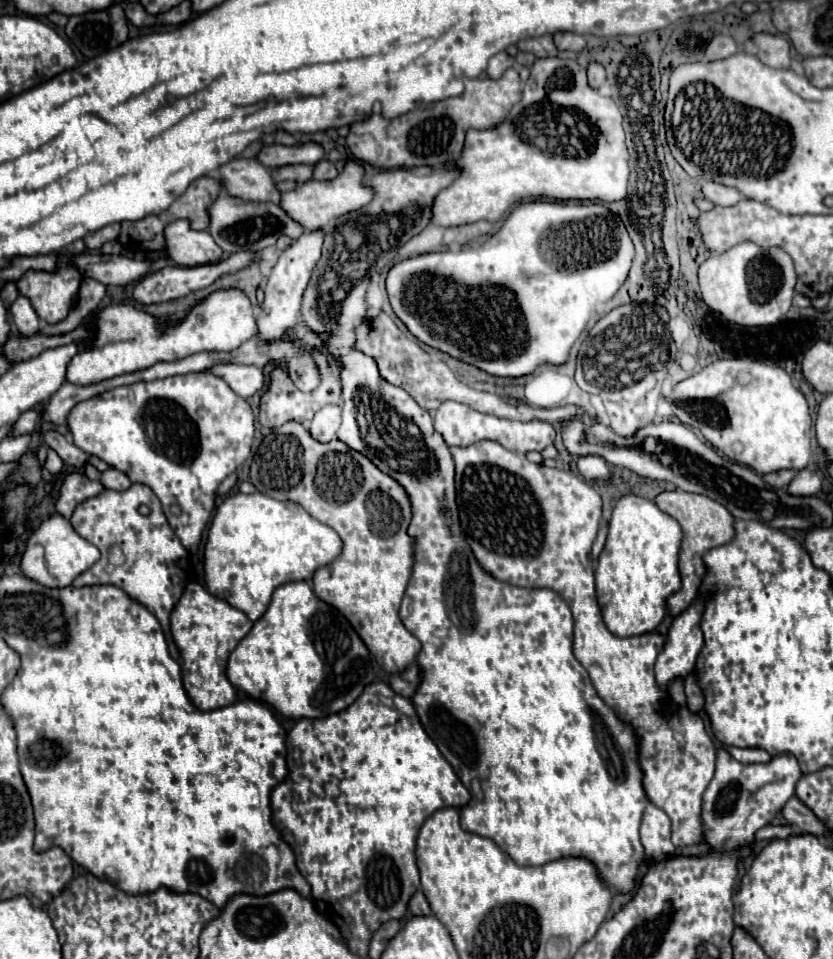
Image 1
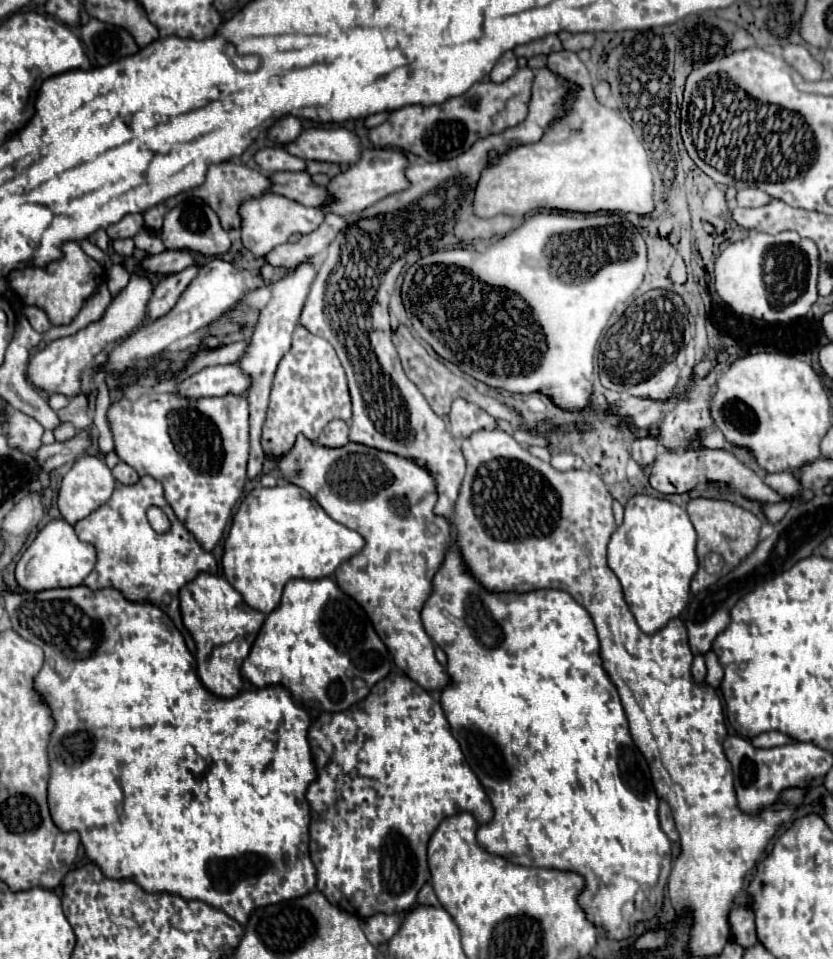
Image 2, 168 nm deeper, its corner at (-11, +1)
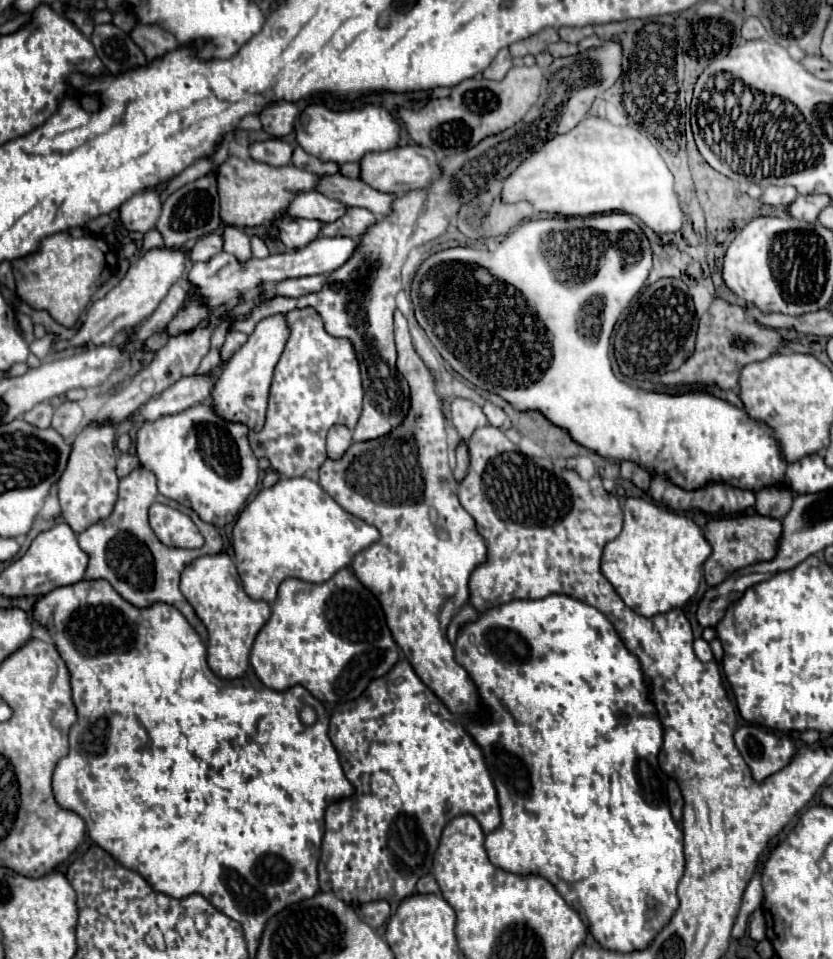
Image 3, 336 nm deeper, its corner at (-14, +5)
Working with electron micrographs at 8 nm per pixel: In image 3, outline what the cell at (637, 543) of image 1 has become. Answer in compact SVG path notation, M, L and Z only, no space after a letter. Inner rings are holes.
M628 498L624 502L624 528L622 532L604 546L602 554L602 574L616 588L620 598L638 614L650 618L664 614L672 608L682 608L698 590L702 580L702 564L710 556L712 548L706 542L702 530L694 524L692 518L672 512L668 508L650 504L642 498Z

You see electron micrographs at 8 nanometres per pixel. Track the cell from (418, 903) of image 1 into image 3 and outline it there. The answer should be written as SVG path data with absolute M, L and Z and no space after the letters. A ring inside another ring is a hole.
M426 874L426 876L422 876L420 880L418 880L418 884L416 884L416 890L418 892L422 892L422 894L438 894L440 890L438 890L438 884L436 884L436 880L434 880L434 876L432 874Z

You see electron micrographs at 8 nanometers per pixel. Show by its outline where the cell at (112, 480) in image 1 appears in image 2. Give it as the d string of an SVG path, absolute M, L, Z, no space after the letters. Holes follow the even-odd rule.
M119 462L111 472L113 472L113 478L115 478L117 482L127 484L127 486L131 486L131 484L135 484L135 482L139 480L139 474L137 474L131 466L127 466L125 462Z

